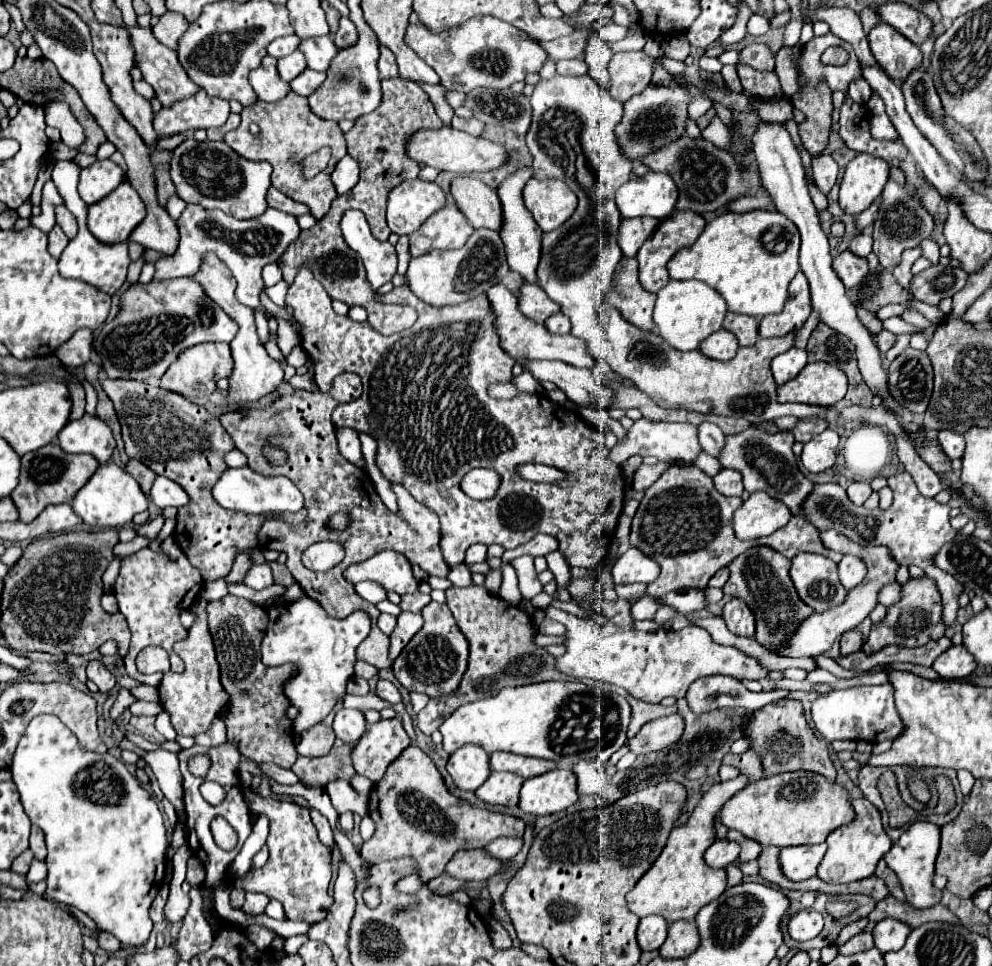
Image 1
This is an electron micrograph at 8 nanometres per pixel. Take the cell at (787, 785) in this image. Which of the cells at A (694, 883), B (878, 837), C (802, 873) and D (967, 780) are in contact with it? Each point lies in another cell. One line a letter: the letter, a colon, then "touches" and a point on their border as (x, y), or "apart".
A: touches (729, 798)
B: touches (843, 824)
C: touches (802, 844)
D: apart

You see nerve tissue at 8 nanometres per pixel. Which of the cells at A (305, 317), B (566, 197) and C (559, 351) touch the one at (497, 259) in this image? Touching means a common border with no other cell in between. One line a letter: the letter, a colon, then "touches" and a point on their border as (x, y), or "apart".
A: touches (439, 306)
B: apart
C: touches (492, 286)

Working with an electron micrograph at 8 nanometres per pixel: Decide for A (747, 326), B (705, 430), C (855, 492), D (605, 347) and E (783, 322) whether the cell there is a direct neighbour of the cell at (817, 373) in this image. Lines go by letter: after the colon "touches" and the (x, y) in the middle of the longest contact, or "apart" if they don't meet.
A: apart
B: apart
C: apart
D: touches (798, 402)
E: apart

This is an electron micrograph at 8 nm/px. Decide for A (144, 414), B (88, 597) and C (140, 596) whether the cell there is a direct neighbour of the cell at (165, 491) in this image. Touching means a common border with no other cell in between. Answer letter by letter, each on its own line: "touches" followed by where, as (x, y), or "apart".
A: touches (179, 486)
B: apart
C: apart

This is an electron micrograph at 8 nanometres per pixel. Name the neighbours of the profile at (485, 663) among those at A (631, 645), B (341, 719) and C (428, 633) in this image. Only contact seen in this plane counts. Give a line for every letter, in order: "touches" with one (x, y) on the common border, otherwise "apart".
A: touches (558, 670)
B: apart
C: touches (468, 652)

